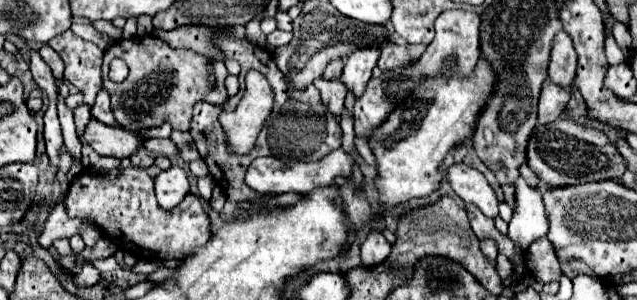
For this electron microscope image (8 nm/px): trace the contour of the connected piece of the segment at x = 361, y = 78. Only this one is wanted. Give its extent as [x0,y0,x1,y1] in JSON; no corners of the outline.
[341,48,379,100]

